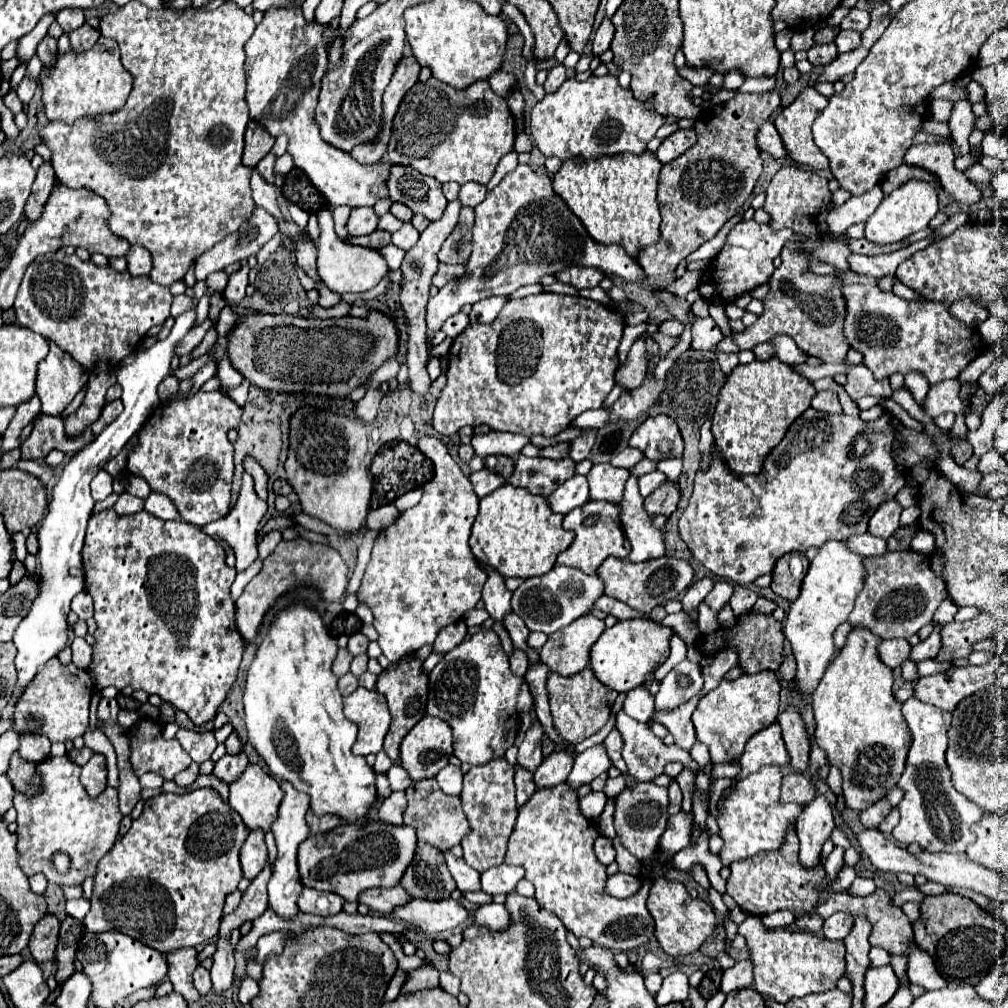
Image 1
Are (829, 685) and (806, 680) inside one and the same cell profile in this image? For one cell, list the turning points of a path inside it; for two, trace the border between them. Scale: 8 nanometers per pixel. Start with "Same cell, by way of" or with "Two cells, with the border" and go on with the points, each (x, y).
Two cells, with the border (815, 738), (816, 721), (813, 713), (812, 696), (820, 680), (824, 677), (828, 664), (836, 655), (837, 650)

